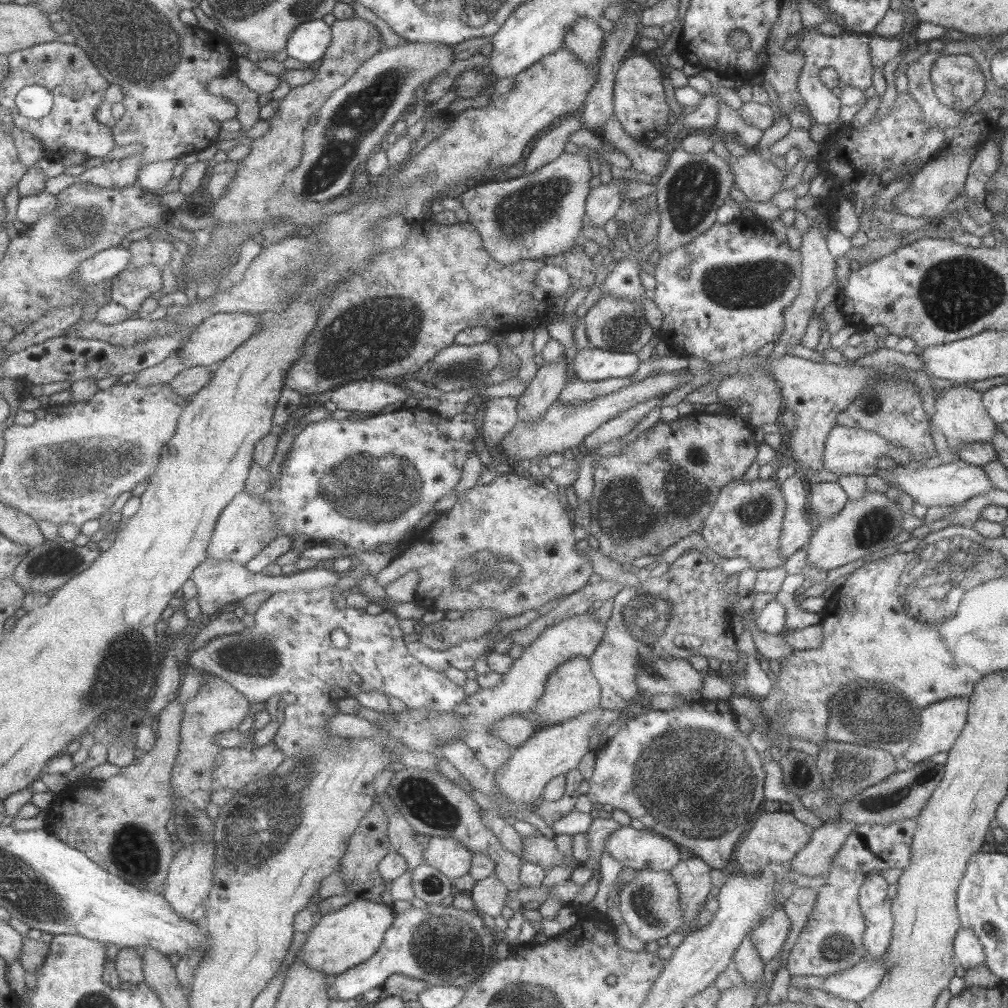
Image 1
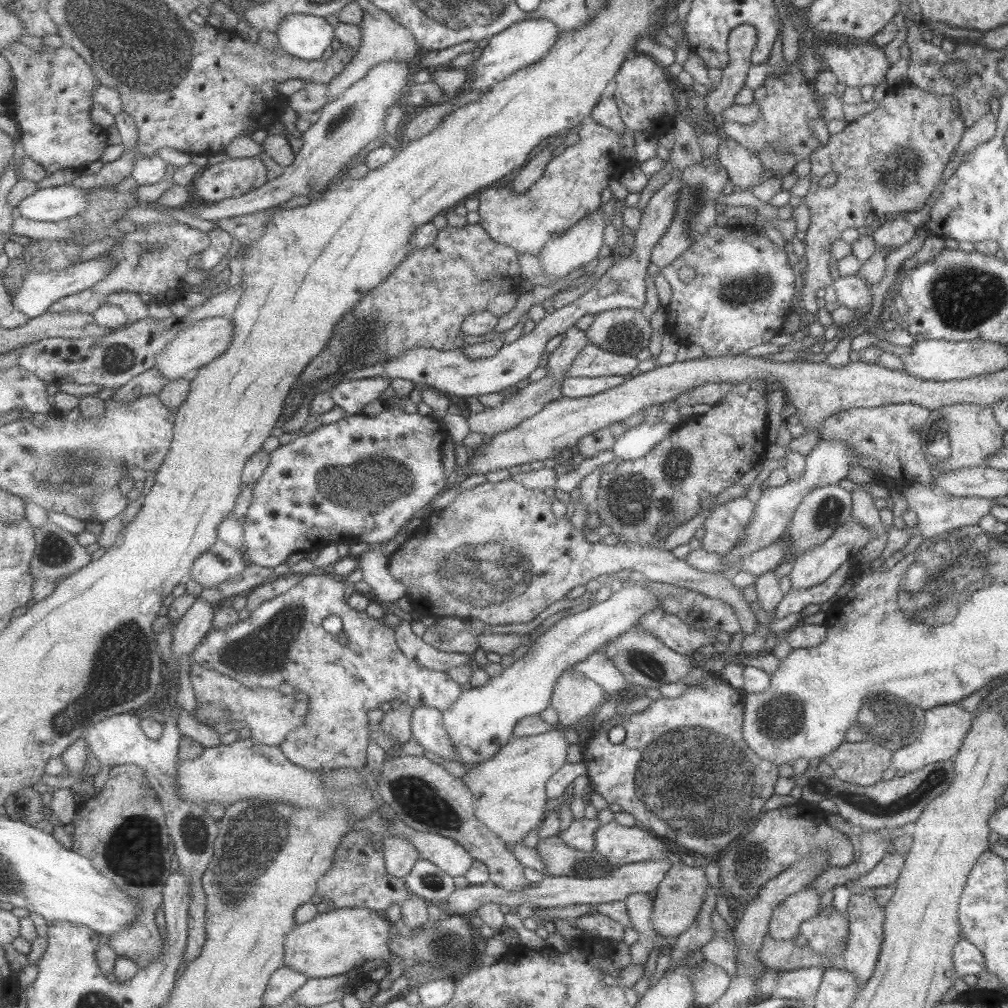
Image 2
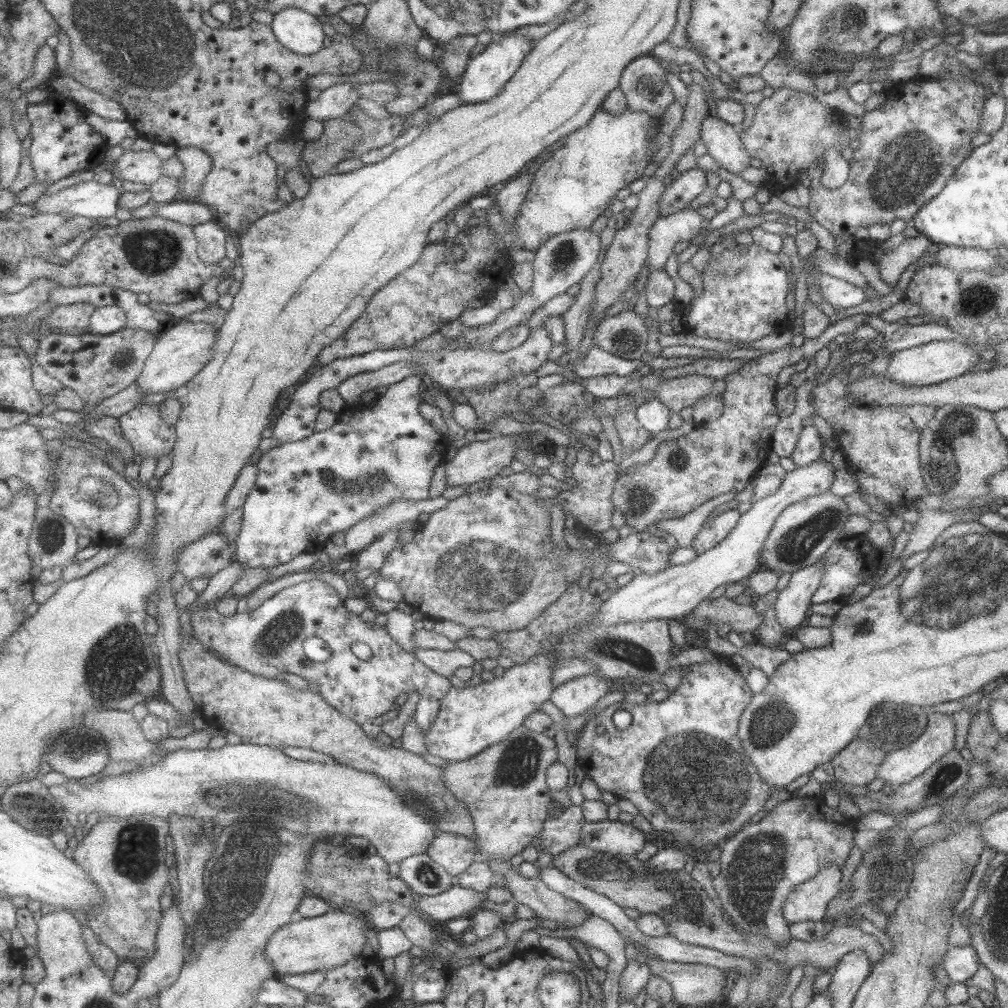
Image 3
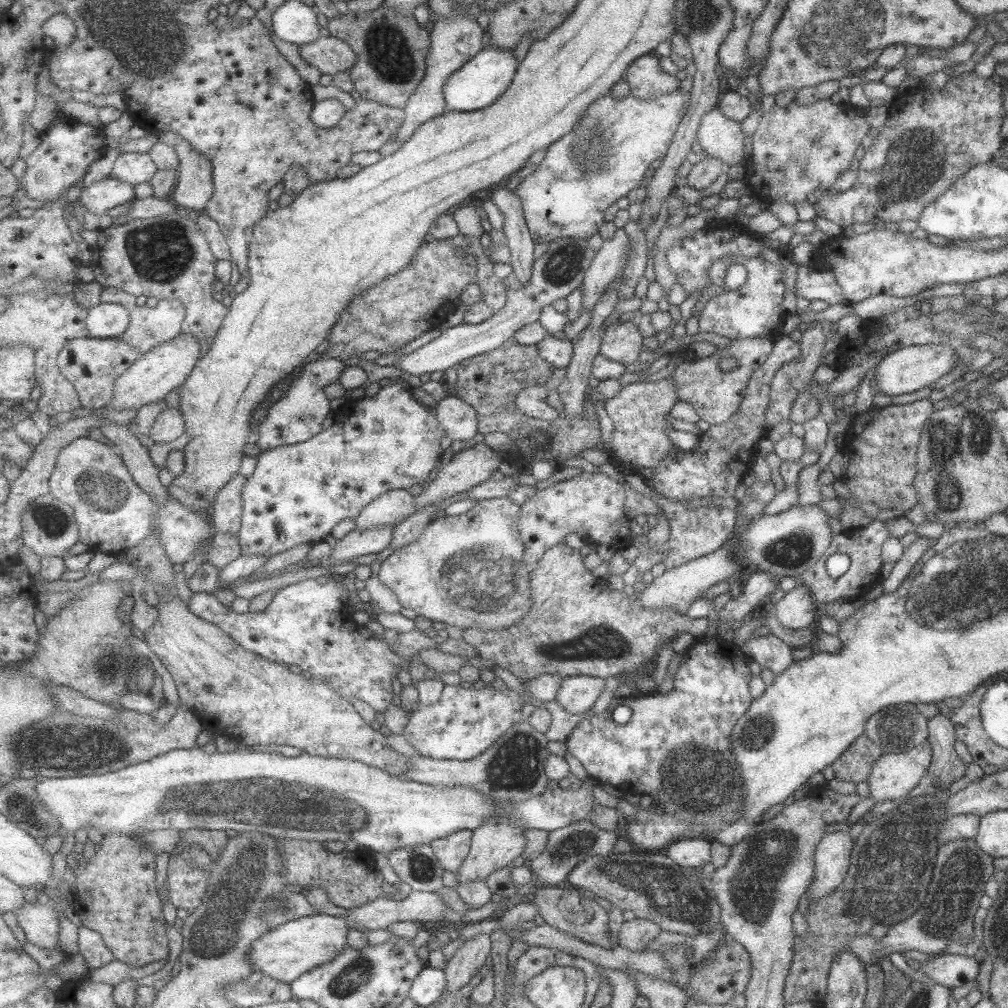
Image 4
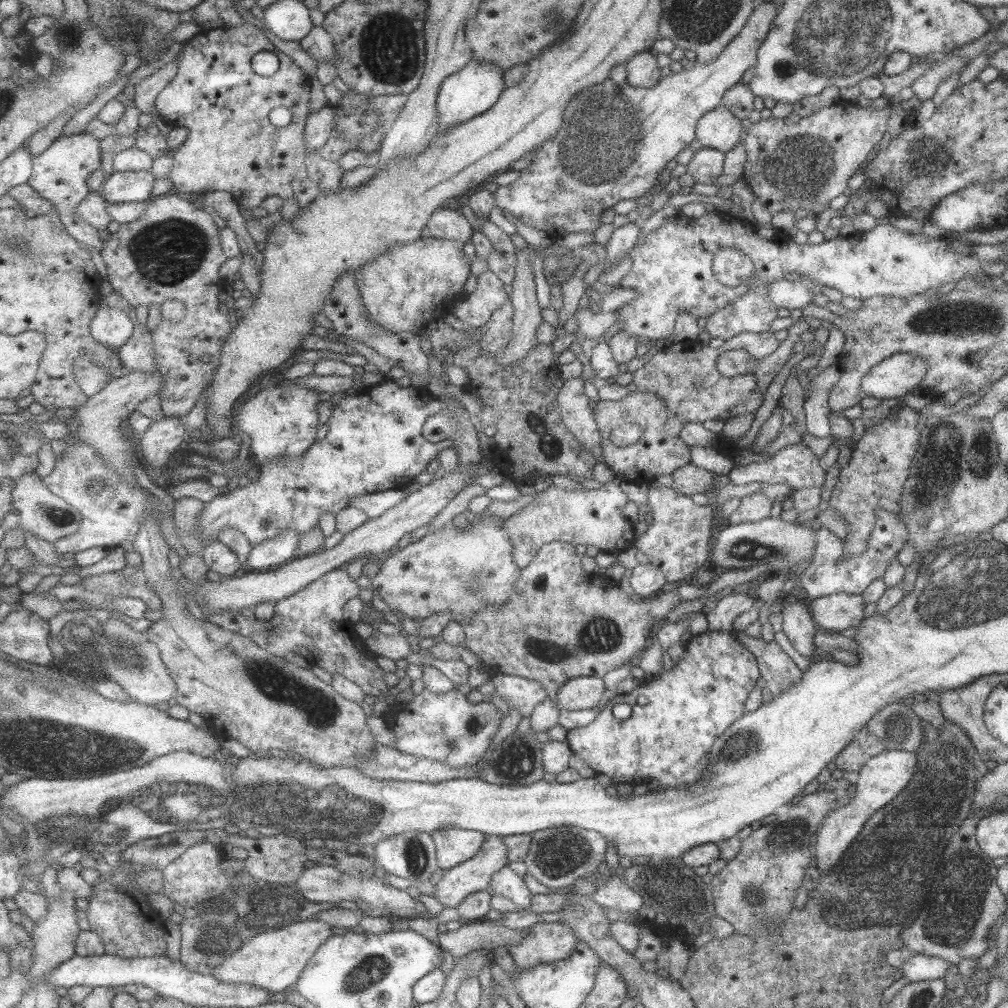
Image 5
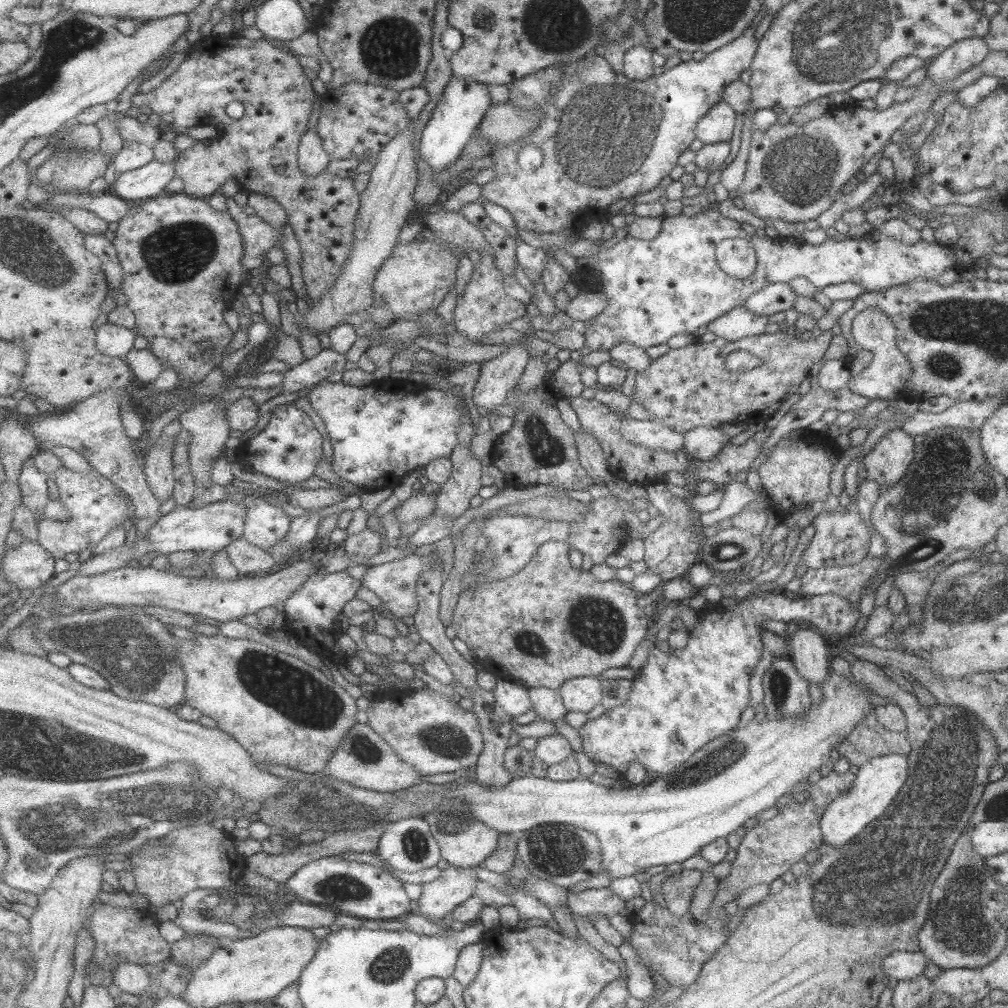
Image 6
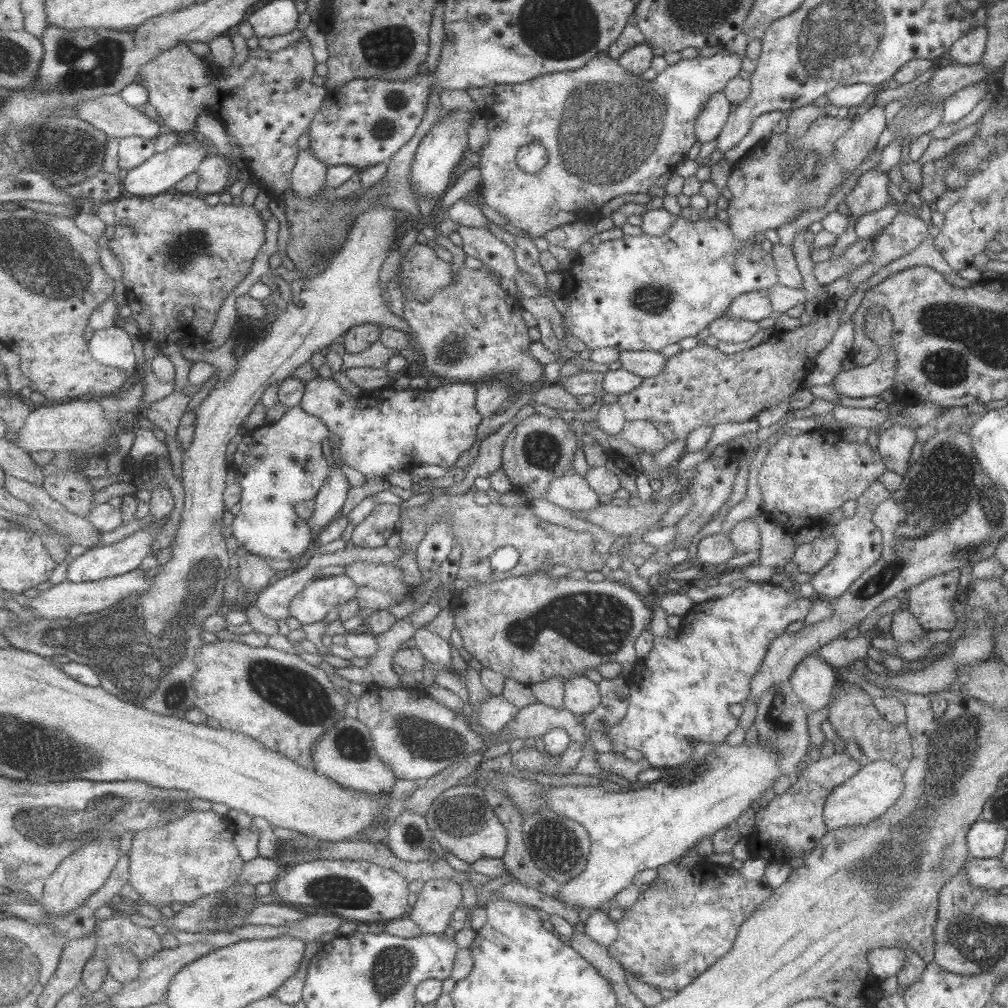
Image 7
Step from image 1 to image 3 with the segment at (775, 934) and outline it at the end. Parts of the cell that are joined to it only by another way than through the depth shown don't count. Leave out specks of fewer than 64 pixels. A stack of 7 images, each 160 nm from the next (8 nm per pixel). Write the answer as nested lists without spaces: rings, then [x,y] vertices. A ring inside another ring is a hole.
[[[828,862],[817,874],[797,884],[785,897],[782,917],[787,924],[805,920],[821,921],[829,901],[839,892],[839,866]]]

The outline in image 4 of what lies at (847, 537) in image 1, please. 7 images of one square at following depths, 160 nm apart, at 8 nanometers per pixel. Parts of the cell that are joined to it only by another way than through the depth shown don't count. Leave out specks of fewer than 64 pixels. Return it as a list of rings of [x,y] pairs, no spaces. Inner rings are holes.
[[[799,583],[770,609],[783,626],[807,629],[811,622],[815,622],[813,614],[817,610],[817,604],[810,595],[810,589]]]

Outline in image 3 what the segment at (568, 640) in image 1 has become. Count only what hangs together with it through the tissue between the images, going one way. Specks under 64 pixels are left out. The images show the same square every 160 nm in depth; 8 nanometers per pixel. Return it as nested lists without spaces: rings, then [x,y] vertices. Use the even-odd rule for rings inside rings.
[[[821,457],[785,472],[773,494],[751,500],[751,507],[740,515],[733,530],[720,544],[699,553],[697,559],[683,565],[669,566],[653,575],[637,573],[629,583],[603,601],[594,622],[600,626],[615,626],[635,620],[681,619],[718,586],[746,580],[759,569],[759,554],[781,511],[795,501],[827,491],[833,482],[833,472],[833,467]],[[549,650],[549,655],[549,658],[535,656],[525,664],[514,664],[489,682],[483,681],[473,687],[451,687],[440,700],[433,724],[423,732],[427,752],[448,762],[459,762],[503,740],[522,725],[526,716],[539,711],[539,706],[550,699],[551,671],[557,660],[553,650]]]

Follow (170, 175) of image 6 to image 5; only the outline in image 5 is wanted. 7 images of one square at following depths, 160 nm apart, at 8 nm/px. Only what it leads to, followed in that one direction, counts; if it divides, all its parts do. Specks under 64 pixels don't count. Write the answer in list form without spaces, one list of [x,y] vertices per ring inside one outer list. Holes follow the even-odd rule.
[[[147,171],[116,172],[111,175],[100,192],[107,202],[128,203],[153,199],[157,177]]]

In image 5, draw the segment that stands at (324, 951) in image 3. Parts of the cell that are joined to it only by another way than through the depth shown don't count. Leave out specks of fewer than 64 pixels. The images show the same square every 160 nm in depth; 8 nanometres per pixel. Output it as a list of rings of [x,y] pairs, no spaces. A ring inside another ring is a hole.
[[[307,916],[286,927],[271,929],[247,939],[243,948],[225,960],[212,973],[224,983],[247,983],[269,989],[273,993],[283,992],[289,986],[295,986],[308,967],[308,962],[320,950],[320,946],[327,943],[333,935],[331,923]]]

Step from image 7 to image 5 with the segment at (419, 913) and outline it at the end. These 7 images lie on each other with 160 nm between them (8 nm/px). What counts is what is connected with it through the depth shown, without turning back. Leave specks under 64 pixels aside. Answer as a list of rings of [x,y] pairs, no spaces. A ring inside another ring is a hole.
[[[484,835],[479,851],[475,852],[469,860],[449,868],[435,884],[433,897],[446,907],[456,907],[468,894],[485,891],[490,886],[492,876],[508,864],[508,850],[502,838],[497,835]]]

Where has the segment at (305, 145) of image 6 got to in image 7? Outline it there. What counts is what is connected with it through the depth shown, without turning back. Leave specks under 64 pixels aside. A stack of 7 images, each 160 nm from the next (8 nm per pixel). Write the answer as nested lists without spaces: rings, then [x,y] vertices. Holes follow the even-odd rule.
[[[313,149],[301,150],[293,170],[293,192],[301,198],[311,198],[319,194],[327,183],[328,167],[325,161],[317,158]]]

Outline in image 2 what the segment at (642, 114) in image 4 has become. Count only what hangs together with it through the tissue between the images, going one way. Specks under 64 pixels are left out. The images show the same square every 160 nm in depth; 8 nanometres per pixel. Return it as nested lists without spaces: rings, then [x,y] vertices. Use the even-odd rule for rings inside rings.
[[[589,122],[589,124],[579,125],[575,131],[577,131],[579,141],[575,143],[575,145],[567,146],[563,152],[559,155],[552,157],[552,159],[545,165],[544,172],[542,173],[542,177],[540,177],[535,184],[531,184],[529,188],[527,188],[527,192],[523,194],[513,194],[513,192],[509,192],[509,188],[486,188],[479,191],[476,195],[478,196],[478,223],[481,225],[481,228],[485,230],[487,236],[493,241],[499,244],[505,244],[514,248],[518,254],[531,254],[531,256],[538,256],[541,252],[542,246],[552,238],[563,234],[572,224],[575,224],[580,218],[583,218],[584,214],[590,213],[592,210],[595,210],[602,203],[600,202],[600,193],[602,190],[607,189],[607,184],[609,179],[618,180],[617,176],[620,175],[625,169],[628,169],[631,166],[635,166],[631,164],[628,159],[625,159],[622,156],[622,146],[623,139],[622,134],[620,132],[613,132],[597,123]]]

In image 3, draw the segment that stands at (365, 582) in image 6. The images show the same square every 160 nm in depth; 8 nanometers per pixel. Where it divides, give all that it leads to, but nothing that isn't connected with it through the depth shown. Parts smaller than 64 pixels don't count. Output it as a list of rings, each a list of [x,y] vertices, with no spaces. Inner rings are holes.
[[[481,487],[471,493],[463,493],[452,500],[448,500],[443,508],[434,510],[425,522],[413,534],[410,542],[395,546],[385,557],[385,561],[379,570],[379,575],[385,580],[391,582],[398,587],[401,592],[402,600],[408,606],[423,614],[425,618],[433,620],[451,620],[451,622],[461,624],[467,628],[475,626],[484,626],[493,632],[513,631],[525,628],[534,618],[541,615],[545,609],[549,607],[562,593],[567,591],[569,585],[575,583],[583,574],[585,567],[597,564],[595,558],[595,549],[597,544],[582,542],[582,550],[567,550],[565,556],[555,564],[553,562],[553,544],[549,542],[550,536],[550,520],[546,506],[542,499],[538,499],[533,495],[526,495],[522,492],[506,489],[505,487]]]

